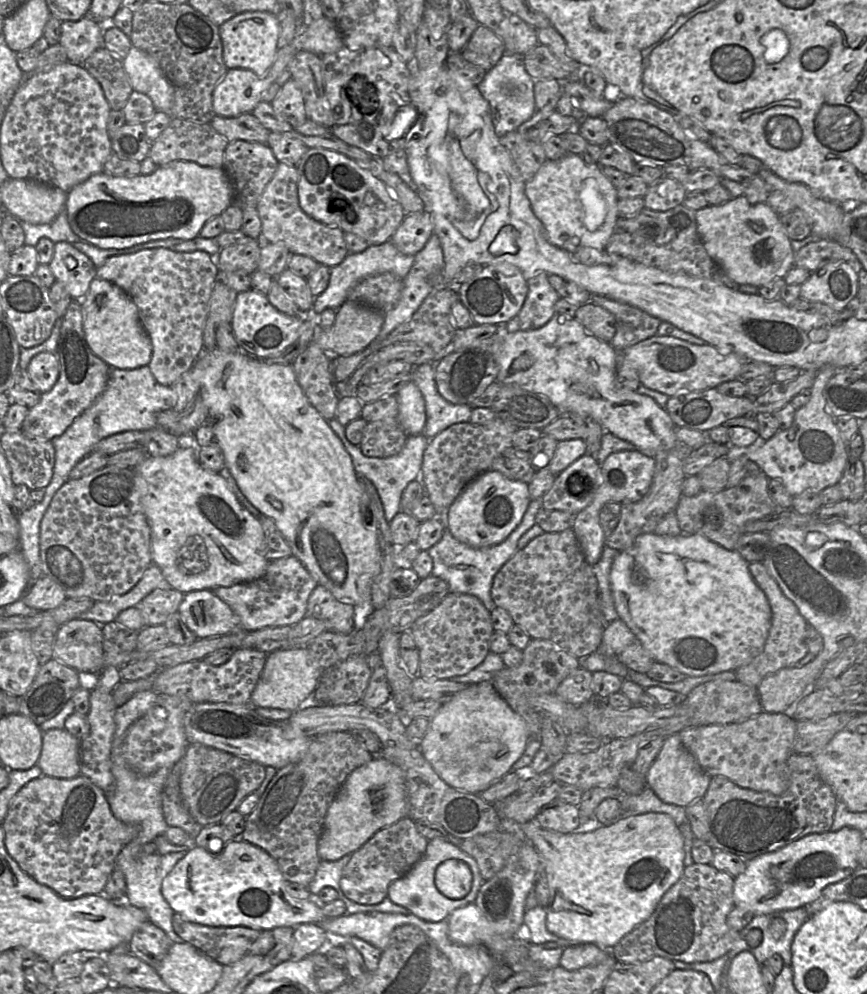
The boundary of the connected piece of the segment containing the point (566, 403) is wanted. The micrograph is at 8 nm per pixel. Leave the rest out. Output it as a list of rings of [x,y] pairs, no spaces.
[[[556,313],[548,323],[536,330],[508,333],[500,328],[498,340],[491,345],[491,351],[498,366],[496,382],[503,385],[514,384],[547,397],[559,410],[560,415],[576,413],[590,416],[605,432],[632,443],[642,454],[653,458],[659,452],[669,451],[679,444],[675,424],[666,409],[661,408],[653,398],[618,383],[619,352],[610,343],[588,333],[575,318]]]

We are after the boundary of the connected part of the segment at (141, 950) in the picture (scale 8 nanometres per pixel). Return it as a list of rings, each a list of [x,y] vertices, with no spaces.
[[[146,921],[133,934],[128,951],[156,970],[173,943],[159,927]]]

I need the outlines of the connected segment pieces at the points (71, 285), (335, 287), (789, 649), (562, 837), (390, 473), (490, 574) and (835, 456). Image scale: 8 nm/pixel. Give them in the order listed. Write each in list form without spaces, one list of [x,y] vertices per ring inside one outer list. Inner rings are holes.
[[[54,243],[51,262],[48,264],[56,282],[61,283],[72,299],[81,300],[96,277],[93,262],[73,244]]]
[[[391,241],[380,245],[369,245],[360,253],[348,253],[339,265],[330,268],[330,279],[327,288],[313,301],[313,311],[322,313],[327,308],[337,310],[347,300],[351,289],[362,279],[376,274],[391,273],[400,279],[404,279],[414,263],[414,256],[400,253]]]
[[[763,561],[750,562],[748,567],[753,579],[763,590],[770,604],[771,627],[762,651],[748,664],[738,667],[734,672],[738,681],[751,687],[757,687],[767,675],[783,668],[795,667],[795,664],[808,653],[806,645],[807,621],[794,602],[783,593]]]
[[[648,812],[618,819],[586,833],[563,834],[542,828],[534,818],[521,824],[529,843],[544,862],[549,889],[545,925],[548,932],[574,944],[595,944],[611,949],[635,927],[647,920],[664,893],[684,870],[684,844],[673,818],[665,813]]]
[[[336,419],[327,420],[327,422],[334,433],[340,438],[345,449],[351,456],[353,467],[357,475],[368,479],[376,487],[383,504],[386,521],[389,524],[394,516],[401,511],[400,501],[406,486],[411,481],[420,480],[423,454],[431,439],[428,439],[423,434],[408,436],[404,447],[398,454],[386,458],[367,457],[362,453],[359,446],[352,444],[346,438],[344,425],[340,424]]]
[[[531,499],[521,522],[501,543],[481,548],[474,548],[457,540],[449,530],[445,529],[442,538],[428,549],[433,560],[431,575],[445,580],[450,593],[470,594],[478,597],[483,605],[491,612],[496,605],[491,597],[494,576],[501,567],[519,550],[518,541],[536,521],[536,515],[541,508],[542,499]]]
[[[832,365],[823,366],[810,388],[809,402],[797,409],[790,429],[779,430],[772,438],[745,455],[770,479],[778,479],[792,496],[803,492],[820,493],[841,479],[848,460],[848,444],[842,438],[836,419],[828,412],[824,388],[837,372]]]

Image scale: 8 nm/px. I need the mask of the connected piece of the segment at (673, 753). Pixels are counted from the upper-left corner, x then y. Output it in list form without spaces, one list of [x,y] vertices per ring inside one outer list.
[[[678,733],[664,739],[663,746],[646,775],[647,785],[660,800],[683,807],[704,797],[710,779],[711,776],[701,768],[694,756],[683,745]]]

